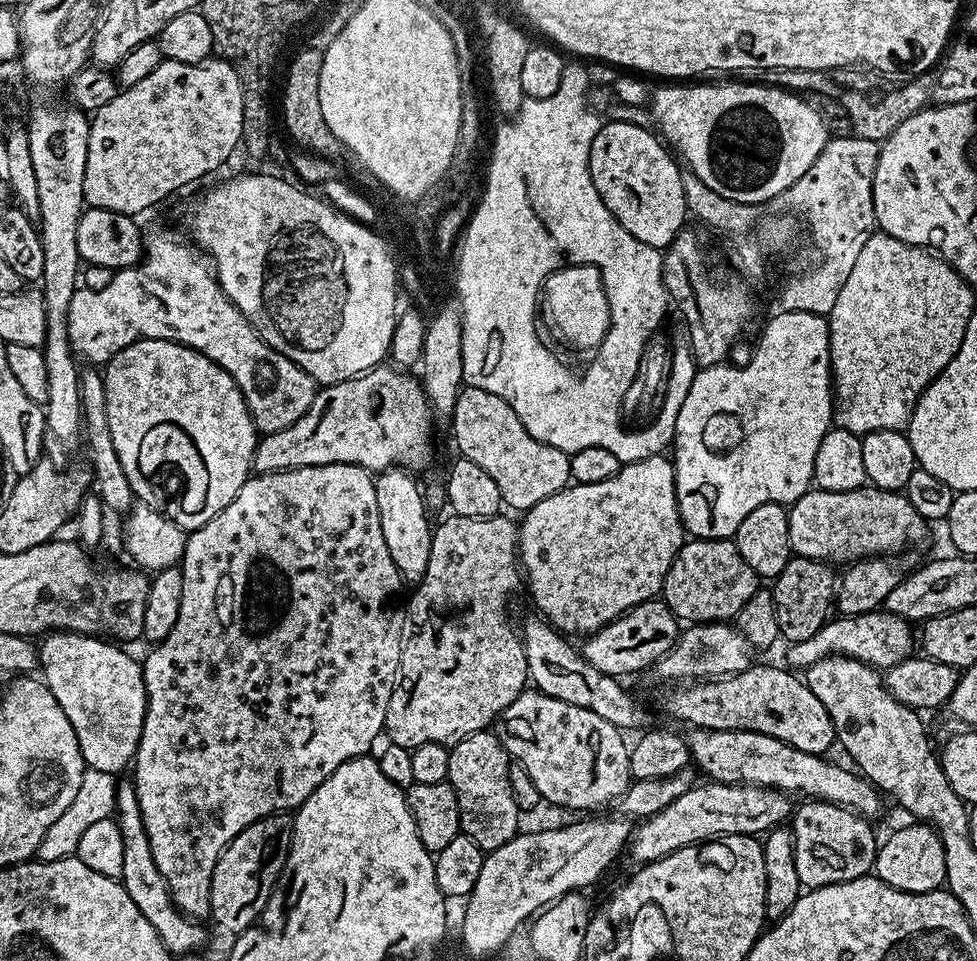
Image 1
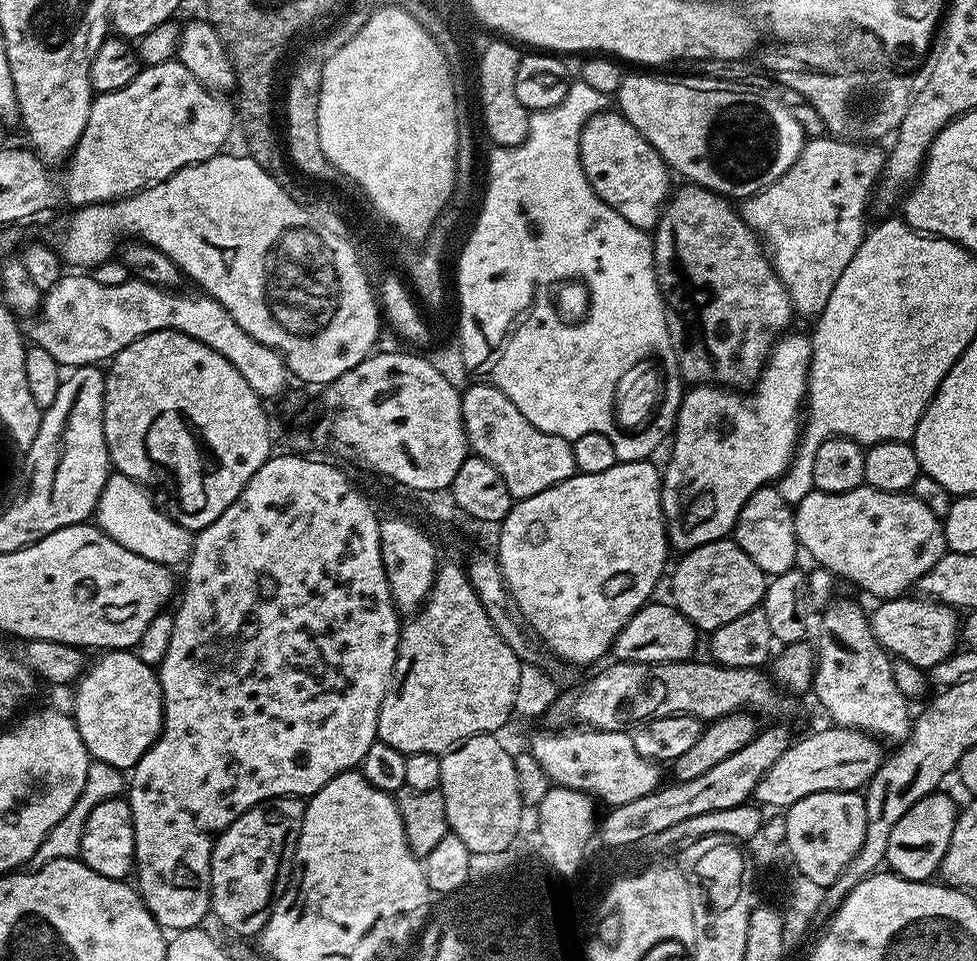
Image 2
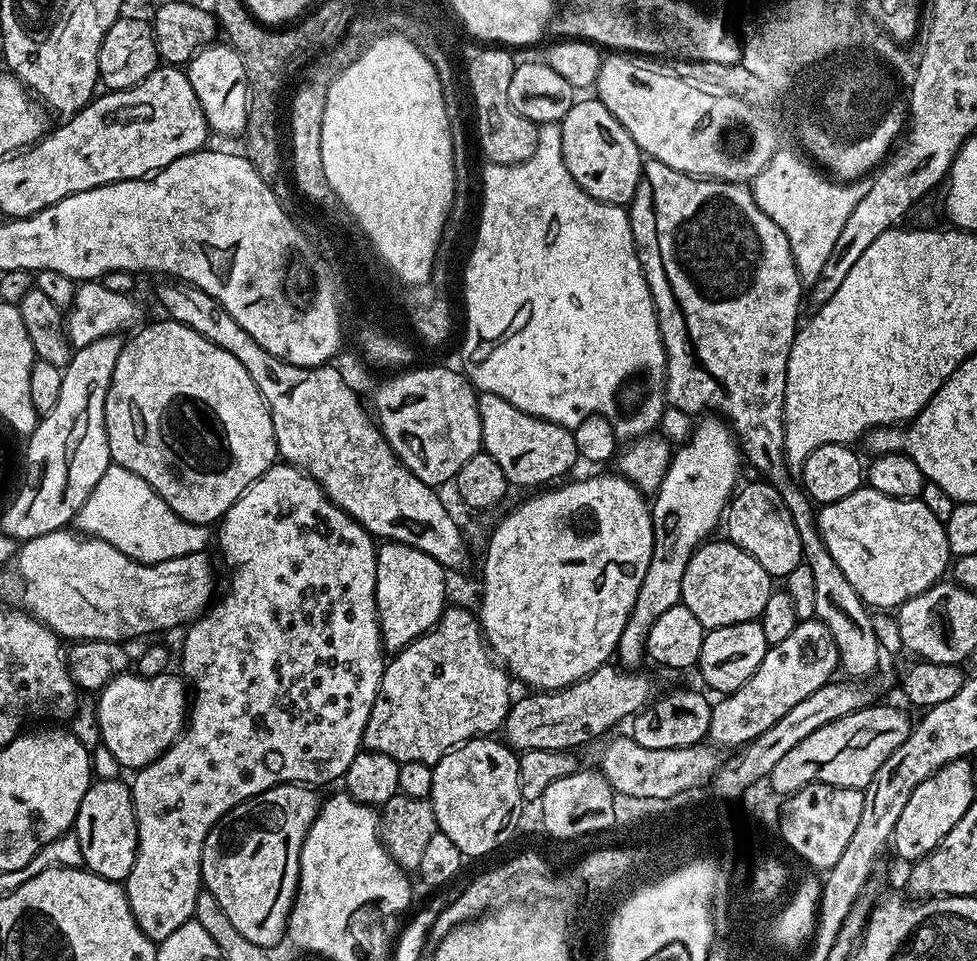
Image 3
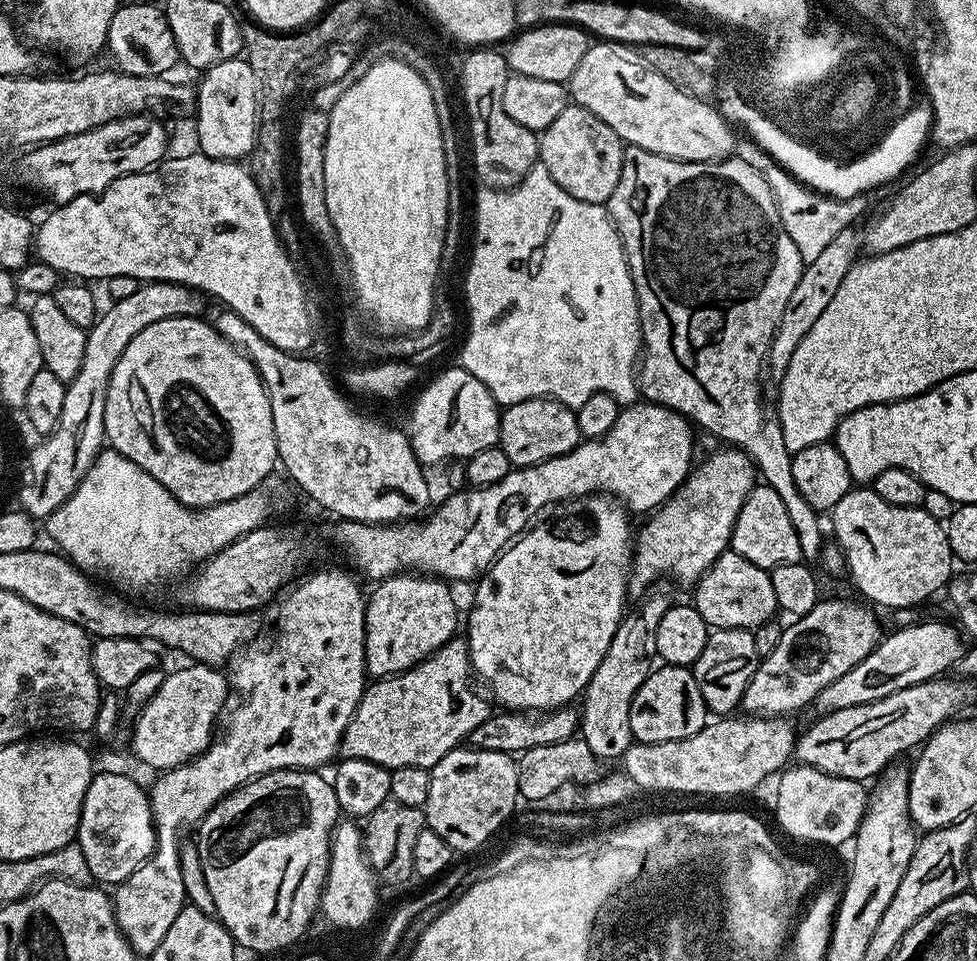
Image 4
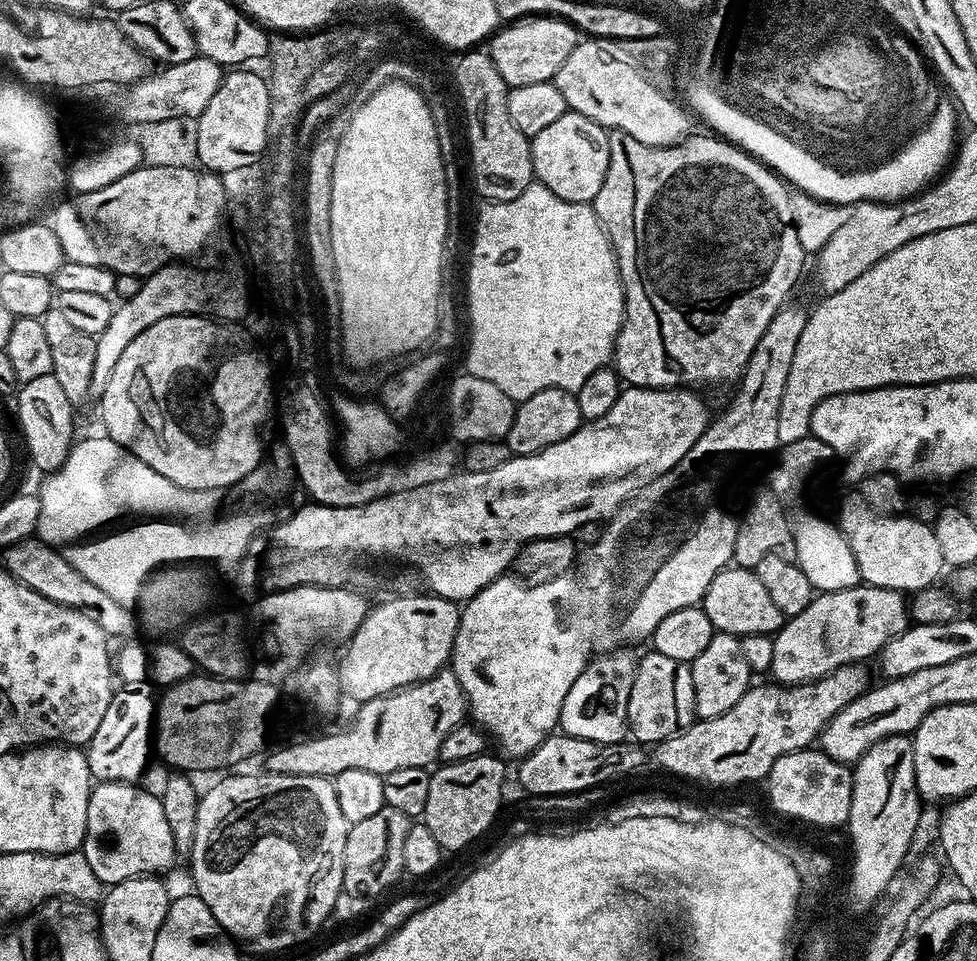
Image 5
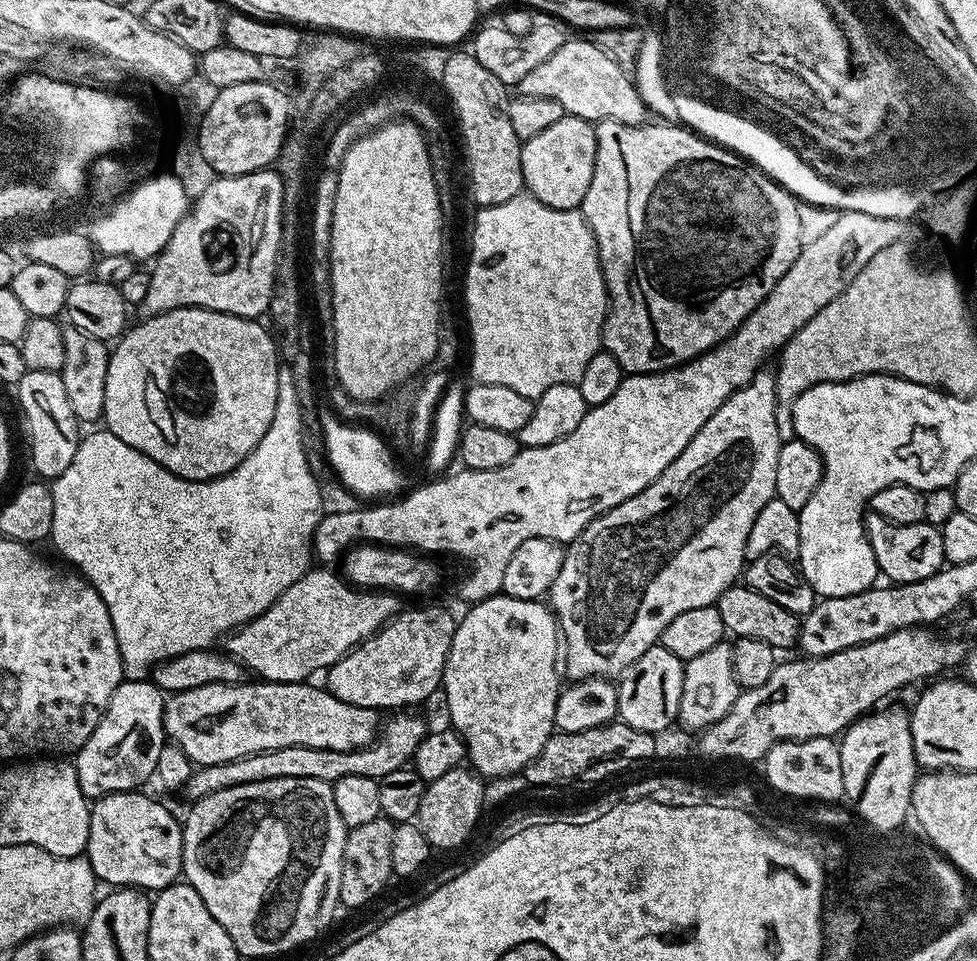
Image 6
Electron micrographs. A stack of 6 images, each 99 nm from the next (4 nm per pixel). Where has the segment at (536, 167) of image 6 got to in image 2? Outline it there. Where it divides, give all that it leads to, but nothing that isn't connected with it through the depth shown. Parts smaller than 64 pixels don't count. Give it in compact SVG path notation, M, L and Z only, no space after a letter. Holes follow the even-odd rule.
M616 110L595 112L582 126L580 161L588 184L594 194L606 202L606 206L618 210L618 214L622 214L630 226L655 229L670 196L670 169L654 146L646 142L646 138L626 117Z

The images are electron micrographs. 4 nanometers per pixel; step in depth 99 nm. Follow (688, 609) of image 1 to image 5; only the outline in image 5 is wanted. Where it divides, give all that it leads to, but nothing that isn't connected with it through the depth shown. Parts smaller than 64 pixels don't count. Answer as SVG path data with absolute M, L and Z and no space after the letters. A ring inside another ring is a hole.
M729 566L718 573L706 590L702 607L716 632L741 638L750 634L772 636L779 632L786 619L784 612L778 610L774 598L770 598L769 591L755 570L739 566Z

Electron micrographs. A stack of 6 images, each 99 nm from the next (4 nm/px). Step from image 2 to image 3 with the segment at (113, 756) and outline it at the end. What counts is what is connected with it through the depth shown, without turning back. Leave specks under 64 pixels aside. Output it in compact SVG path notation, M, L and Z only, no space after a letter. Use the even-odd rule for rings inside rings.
M129 670L111 680L98 693L100 701L96 704L96 720L100 723L100 736L103 747L114 754L121 769L139 770L160 757L175 740L180 739L180 733L186 727L186 717L190 707L190 692L185 681L179 675L172 676L171 671L160 676L141 676Z

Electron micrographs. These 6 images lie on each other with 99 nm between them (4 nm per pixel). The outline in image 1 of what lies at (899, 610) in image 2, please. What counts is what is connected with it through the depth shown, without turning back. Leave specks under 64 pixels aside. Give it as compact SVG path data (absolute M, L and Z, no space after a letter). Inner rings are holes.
M877 610L857 616L837 615L829 619L811 638L794 642L785 647L783 663L792 670L807 670L811 664L829 654L853 656L863 664L871 664L877 670L893 668L914 652L914 628L907 620L894 614Z

